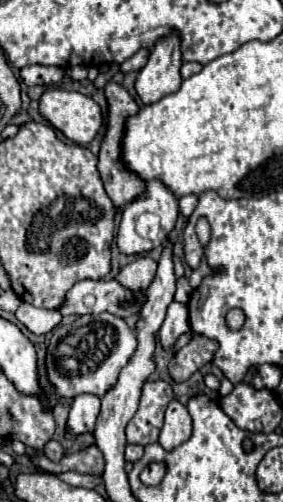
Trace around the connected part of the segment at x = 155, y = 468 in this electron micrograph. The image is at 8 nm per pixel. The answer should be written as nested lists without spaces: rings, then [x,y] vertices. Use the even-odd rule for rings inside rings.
[[[151,463],[140,474],[140,479],[145,485],[158,485],[165,476],[164,463]]]

